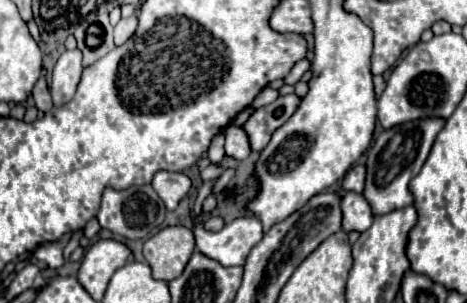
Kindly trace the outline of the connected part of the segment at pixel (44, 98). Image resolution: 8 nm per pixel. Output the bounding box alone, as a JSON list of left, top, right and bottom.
[31,69,53,111]

